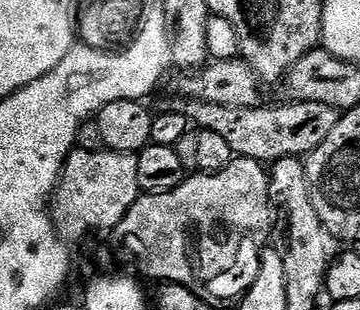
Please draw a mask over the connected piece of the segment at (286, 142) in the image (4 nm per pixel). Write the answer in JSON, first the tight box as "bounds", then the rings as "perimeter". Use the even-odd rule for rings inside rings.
{"bounds":[179,98,339,165],"perimeter":[[[182,98],[179,110],[202,131],[214,131],[231,145],[234,156],[254,159],[262,165],[272,165],[281,159],[307,157],[331,134],[339,118],[339,112],[331,105],[319,105],[319,101],[281,101],[278,107],[228,107],[215,105],[202,99]]]}

